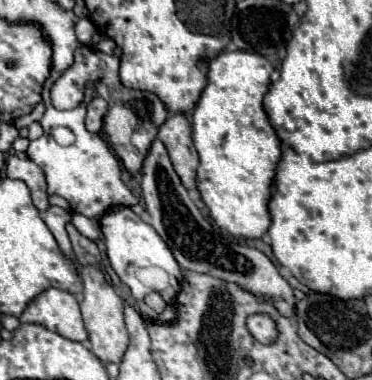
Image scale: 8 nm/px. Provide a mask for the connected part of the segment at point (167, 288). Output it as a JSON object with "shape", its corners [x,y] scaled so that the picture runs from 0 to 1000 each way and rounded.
{"shape":[[[347,542],[298,547],[293,558],[277,563],[266,589],[272,589],[272,616],[282,632],[293,689],[315,716],[315,726],[352,758],[374,800],[384,795],[384,779],[411,763],[433,768],[433,779],[460,800],[487,753],[487,705],[470,689],[465,668],[454,663],[449,642],[417,611],[417,600],[384,584]]]}

